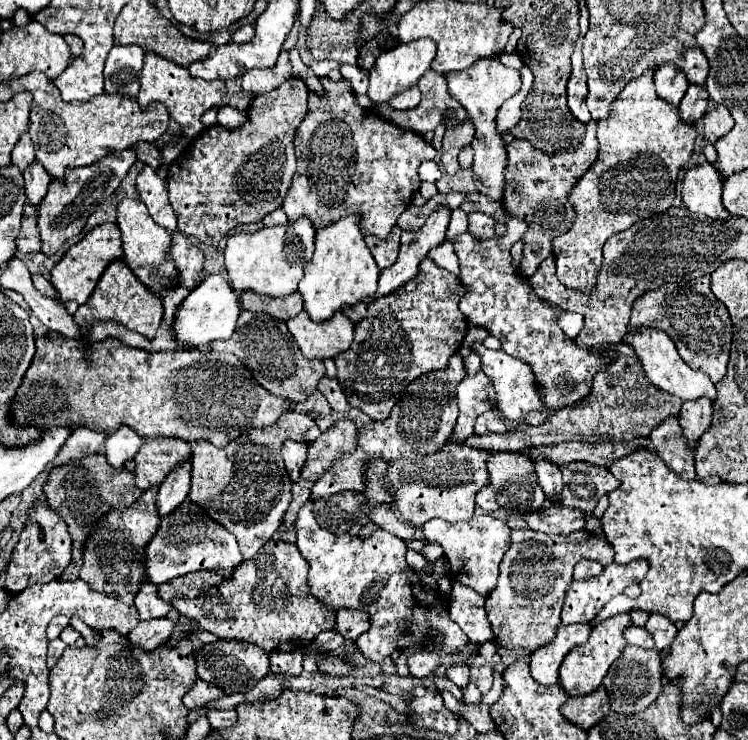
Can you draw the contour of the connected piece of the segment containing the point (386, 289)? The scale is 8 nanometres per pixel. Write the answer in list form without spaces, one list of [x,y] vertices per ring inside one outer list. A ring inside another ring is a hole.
[[[438,206],[420,230],[402,232],[400,256],[388,270],[382,270],[380,280],[378,280],[378,290],[376,290],[376,294],[372,294],[372,298],[364,300],[366,304],[378,296],[392,294],[396,288],[400,288],[402,284],[406,284],[408,280],[418,276],[420,262],[426,258],[426,254],[434,246],[438,246],[444,240],[448,224],[450,224],[450,214],[452,212],[446,206]]]

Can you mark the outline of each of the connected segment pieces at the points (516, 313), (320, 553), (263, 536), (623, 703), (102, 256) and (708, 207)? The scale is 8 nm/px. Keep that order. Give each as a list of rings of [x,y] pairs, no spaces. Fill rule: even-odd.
[[[510,218],[508,232],[500,238],[480,242],[472,238],[472,234],[464,232],[456,236],[452,244],[460,258],[460,282],[466,290],[460,298],[462,314],[470,324],[478,324],[496,336],[506,354],[522,358],[534,368],[536,380],[546,398],[546,408],[542,412],[530,412],[526,424],[538,426],[554,410],[582,400],[590,392],[592,376],[606,368],[606,358],[580,350],[572,338],[564,336],[564,330],[556,324],[556,318],[564,310],[552,306],[552,302],[544,298],[538,298],[530,282],[512,266],[510,248],[526,234],[526,230],[528,224],[522,218]]]
[[[306,504],[296,518],[296,546],[300,550],[300,554],[306,558],[306,562],[310,564],[310,572],[308,572],[308,586],[312,590],[312,594],[324,602],[330,608],[360,608],[364,612],[370,614],[370,630],[364,632],[356,644],[359,651],[372,662],[380,664],[384,658],[388,658],[394,650],[406,652],[412,650],[414,654],[408,656],[408,670],[414,678],[426,678],[432,676],[436,666],[440,666],[440,660],[450,656],[450,660],[456,660],[470,642],[464,642],[464,632],[460,630],[460,626],[456,626],[456,622],[452,622],[448,618],[448,596],[440,590],[428,590],[420,576],[406,564],[406,544],[402,540],[398,540],[394,534],[386,532],[386,530],[376,530],[370,536],[352,536],[348,532],[344,534],[332,534],[324,528],[320,528],[314,520],[312,514],[312,504]],[[430,628],[438,628],[442,634],[432,634]]]
[[[284,412],[276,424],[252,428],[244,440],[232,440],[224,450],[218,450],[210,442],[192,442],[190,498],[236,536],[244,560],[254,558],[262,544],[272,538],[290,504],[292,482],[280,456],[284,440],[314,442],[320,434],[320,428],[310,416]]]
[[[636,646],[624,648],[620,658],[610,666],[608,674],[604,676],[604,686],[608,690],[610,698],[610,710],[620,714],[638,714],[640,710],[646,710],[662,690],[662,658],[656,650],[644,650]]]
[[[106,222],[106,224],[92,228],[78,244],[70,246],[70,250],[62,256],[62,260],[50,272],[50,280],[52,280],[54,288],[58,290],[60,300],[62,302],[74,300],[78,304],[84,304],[90,298],[104,268],[112,260],[118,260],[118,258],[122,258],[122,240],[120,240],[118,226],[112,222]]]
[[[704,162],[686,172],[682,184],[684,206],[690,212],[704,214],[714,220],[728,220],[732,214],[724,210],[720,190],[722,190],[722,178],[718,170],[710,162]]]

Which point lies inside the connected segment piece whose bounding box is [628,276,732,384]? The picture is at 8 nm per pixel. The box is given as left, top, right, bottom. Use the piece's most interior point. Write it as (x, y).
(699, 324)

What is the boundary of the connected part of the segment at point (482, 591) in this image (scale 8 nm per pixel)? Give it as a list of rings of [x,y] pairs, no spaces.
[[[488,514],[474,516],[468,522],[450,524],[446,520],[434,518],[426,522],[426,538],[444,548],[444,556],[448,562],[448,580],[460,582],[472,590],[476,590],[482,598],[488,598],[490,590],[496,586],[498,564],[510,546],[510,526]]]

